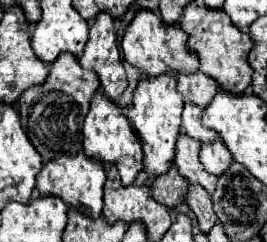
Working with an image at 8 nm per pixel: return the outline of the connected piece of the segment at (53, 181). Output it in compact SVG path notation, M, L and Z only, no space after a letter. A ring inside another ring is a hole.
M76 154L76 156L60 156L56 160L50 160L44 164L42 172L38 174L36 180L36 190L40 196L52 196L56 194L60 200L64 200L68 206L80 208L90 218L100 218L102 216L102 190L106 182L106 172L102 162L88 158L86 154Z

